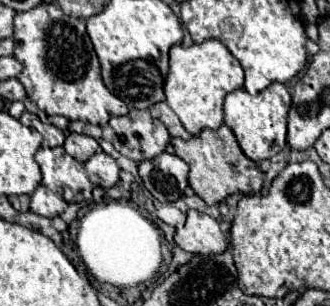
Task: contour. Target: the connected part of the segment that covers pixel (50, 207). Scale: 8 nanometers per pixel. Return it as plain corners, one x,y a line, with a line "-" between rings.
40,185
34,193
32,193
32,201
30,201
30,211
34,211
36,215
42,217
58,217
64,213
64,209
68,207
68,203
54,191
46,189
44,185

